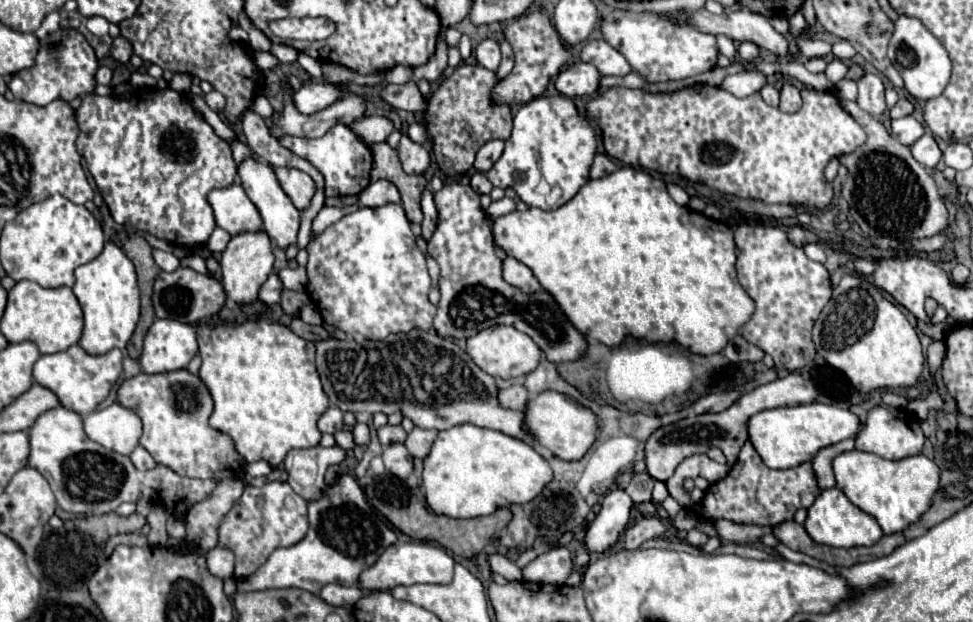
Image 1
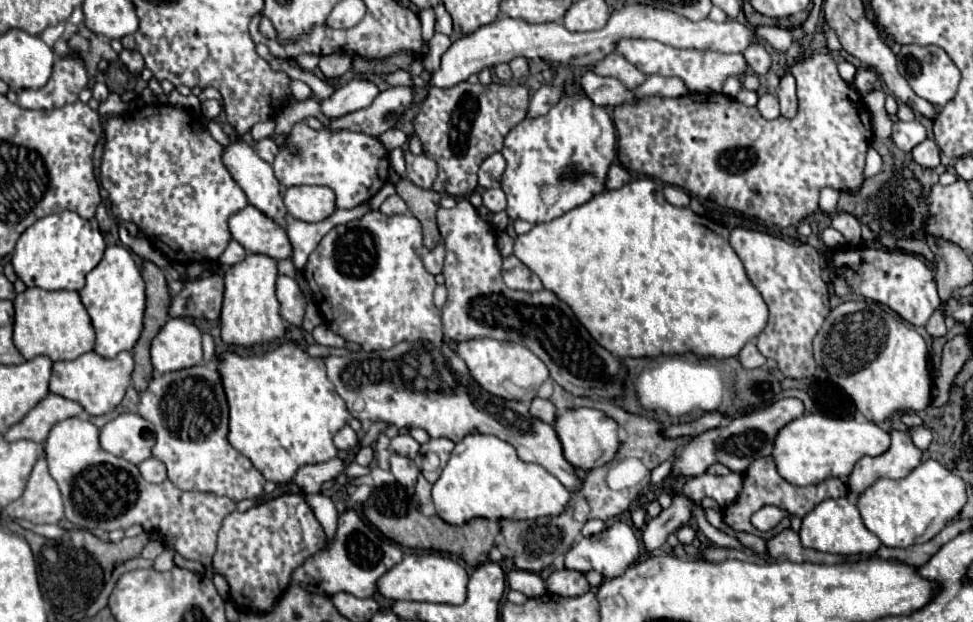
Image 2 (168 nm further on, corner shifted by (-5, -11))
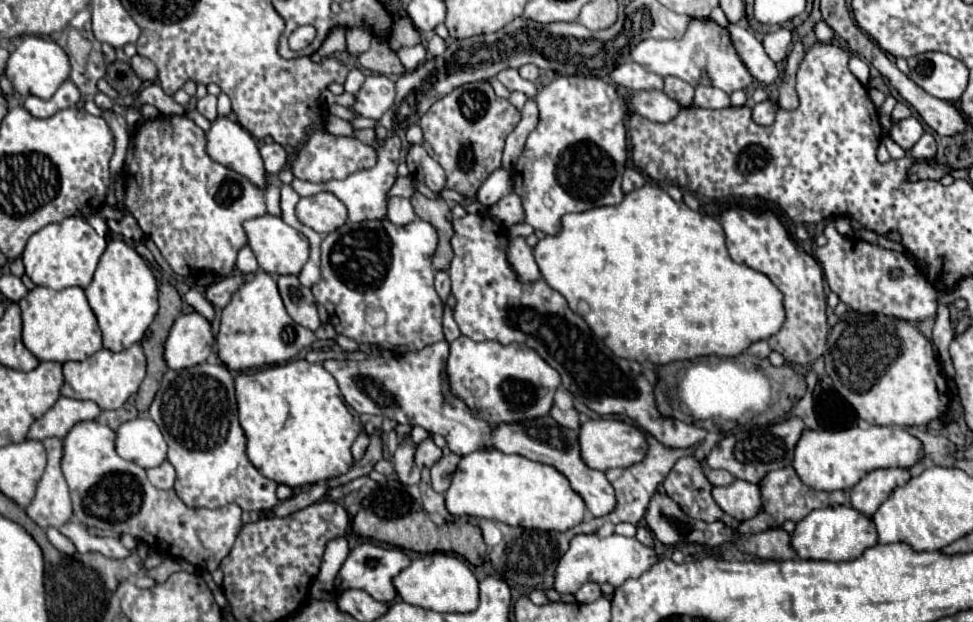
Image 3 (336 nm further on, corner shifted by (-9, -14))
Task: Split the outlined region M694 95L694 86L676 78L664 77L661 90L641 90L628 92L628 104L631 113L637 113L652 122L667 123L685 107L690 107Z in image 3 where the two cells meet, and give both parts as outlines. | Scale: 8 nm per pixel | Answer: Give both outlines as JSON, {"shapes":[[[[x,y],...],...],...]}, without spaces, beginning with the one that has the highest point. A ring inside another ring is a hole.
{"shapes":[[[[675,76],[664,77],[663,92],[670,98],[674,98],[683,106],[690,107],[694,95],[694,86],[676,78]]],[[[661,90],[630,91],[627,99],[631,113],[640,114],[647,120],[659,123],[673,120],[686,107]]]]}

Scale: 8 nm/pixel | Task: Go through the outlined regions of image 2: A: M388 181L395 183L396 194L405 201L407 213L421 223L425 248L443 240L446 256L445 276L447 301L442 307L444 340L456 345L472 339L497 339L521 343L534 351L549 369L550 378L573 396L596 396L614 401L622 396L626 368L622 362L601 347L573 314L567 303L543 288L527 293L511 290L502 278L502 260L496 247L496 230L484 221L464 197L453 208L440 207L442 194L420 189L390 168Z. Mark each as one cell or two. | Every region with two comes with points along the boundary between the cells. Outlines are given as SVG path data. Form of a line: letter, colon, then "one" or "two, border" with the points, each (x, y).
A: two, border (439, 205), (435, 211), (435, 221), (442, 239)

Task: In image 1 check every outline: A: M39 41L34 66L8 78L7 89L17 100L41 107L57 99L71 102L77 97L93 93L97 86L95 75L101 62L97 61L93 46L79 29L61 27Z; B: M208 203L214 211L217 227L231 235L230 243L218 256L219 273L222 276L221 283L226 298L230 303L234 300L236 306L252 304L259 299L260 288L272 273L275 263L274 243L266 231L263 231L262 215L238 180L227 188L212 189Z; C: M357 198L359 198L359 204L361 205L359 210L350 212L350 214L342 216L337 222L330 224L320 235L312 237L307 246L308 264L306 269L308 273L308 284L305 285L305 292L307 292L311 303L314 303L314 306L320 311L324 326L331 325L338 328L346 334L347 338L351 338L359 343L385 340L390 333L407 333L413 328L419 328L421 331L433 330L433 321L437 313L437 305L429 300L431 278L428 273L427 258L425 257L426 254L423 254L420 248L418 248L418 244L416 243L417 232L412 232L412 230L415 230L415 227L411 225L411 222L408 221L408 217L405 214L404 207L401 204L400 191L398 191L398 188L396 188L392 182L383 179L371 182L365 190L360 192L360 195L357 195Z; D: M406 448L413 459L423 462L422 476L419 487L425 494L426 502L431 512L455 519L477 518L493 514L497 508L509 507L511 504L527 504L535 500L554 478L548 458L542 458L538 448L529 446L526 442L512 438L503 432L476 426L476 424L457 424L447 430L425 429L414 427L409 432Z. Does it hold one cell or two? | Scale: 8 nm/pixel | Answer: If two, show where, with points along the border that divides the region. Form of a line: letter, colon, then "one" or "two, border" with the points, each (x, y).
A: one
B: two, border (262, 231), (244, 231), (231, 237)
C: two, border (400, 203), (391, 202), (375, 208), (361, 207)
D: two, border (439, 431), (431, 444), (429, 453), (423, 461)

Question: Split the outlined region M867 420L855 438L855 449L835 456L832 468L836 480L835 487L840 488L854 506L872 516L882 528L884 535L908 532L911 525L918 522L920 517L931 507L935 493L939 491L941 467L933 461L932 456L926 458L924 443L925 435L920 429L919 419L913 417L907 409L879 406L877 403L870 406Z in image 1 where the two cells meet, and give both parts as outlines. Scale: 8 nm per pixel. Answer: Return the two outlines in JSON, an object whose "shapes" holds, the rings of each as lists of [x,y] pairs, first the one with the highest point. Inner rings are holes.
{"shapes":[[[[877,403],[870,406],[867,420],[855,438],[855,450],[876,454],[885,460],[902,460],[908,456],[916,456],[924,452],[924,443],[927,445],[925,435],[920,429],[919,419],[913,417],[907,409],[879,406]]],[[[855,449],[839,454],[832,461],[833,476],[836,480],[835,487],[840,488],[854,506],[872,516],[882,528],[884,535],[908,532],[911,525],[918,522],[927,509],[930,509],[931,501],[933,501],[935,493],[939,491],[942,469],[933,461],[932,456],[929,455],[926,458],[925,454],[926,452],[921,452],[916,456],[902,458],[902,460],[885,460],[876,454],[860,452]]]]}

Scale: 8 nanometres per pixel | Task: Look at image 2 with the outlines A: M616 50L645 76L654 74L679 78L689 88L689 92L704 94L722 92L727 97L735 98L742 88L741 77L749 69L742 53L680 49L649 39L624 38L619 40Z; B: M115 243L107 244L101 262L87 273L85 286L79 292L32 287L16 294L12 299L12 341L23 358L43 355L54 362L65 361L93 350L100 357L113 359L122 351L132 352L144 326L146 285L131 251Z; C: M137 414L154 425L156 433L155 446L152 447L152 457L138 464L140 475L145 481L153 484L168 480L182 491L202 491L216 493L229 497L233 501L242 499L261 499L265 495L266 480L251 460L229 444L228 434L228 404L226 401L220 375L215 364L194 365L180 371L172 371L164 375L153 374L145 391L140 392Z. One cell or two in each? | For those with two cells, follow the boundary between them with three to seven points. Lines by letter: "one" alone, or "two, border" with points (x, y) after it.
A: two, border (740, 77), (738, 75), (730, 75), (723, 82), (722, 91)
B: two, border (78, 292), (78, 297), (92, 324), (95, 336), (93, 349)
C: two, border (152, 456), (163, 464), (168, 479)

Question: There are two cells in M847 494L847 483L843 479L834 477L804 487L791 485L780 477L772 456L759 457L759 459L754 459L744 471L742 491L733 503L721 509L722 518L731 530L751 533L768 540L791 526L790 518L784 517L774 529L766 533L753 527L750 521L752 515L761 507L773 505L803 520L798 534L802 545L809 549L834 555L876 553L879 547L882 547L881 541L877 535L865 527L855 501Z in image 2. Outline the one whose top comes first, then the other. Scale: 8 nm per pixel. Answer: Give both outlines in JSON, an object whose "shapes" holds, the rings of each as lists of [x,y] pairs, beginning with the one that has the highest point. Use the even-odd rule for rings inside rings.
{"shapes":[[[[772,456],[759,457],[759,459],[754,459],[753,462],[749,464],[746,471],[744,471],[742,491],[736,496],[733,503],[728,504],[725,508],[721,509],[722,518],[723,522],[725,522],[728,527],[731,527],[731,530],[751,533],[752,535],[757,535],[762,539],[768,540],[781,533],[781,531],[790,528],[791,520],[789,520],[789,517],[784,517],[771,531],[766,533],[758,531],[753,527],[750,520],[752,515],[759,511],[761,507],[773,505],[779,509],[783,509],[783,511],[787,511],[787,513],[790,513],[791,515],[796,515],[796,517],[800,517],[803,520],[803,517],[805,517],[807,513],[813,511],[813,509],[815,509],[819,503],[825,501],[825,499],[837,499],[846,496],[847,494],[847,483],[845,483],[843,479],[834,477],[804,487],[791,485],[791,483],[785,481],[783,477],[780,477]]],[[[848,495],[837,499],[825,499],[813,511],[803,517],[800,531],[798,531],[802,545],[834,555],[872,554],[882,547],[877,535],[865,527],[855,501]]]]}

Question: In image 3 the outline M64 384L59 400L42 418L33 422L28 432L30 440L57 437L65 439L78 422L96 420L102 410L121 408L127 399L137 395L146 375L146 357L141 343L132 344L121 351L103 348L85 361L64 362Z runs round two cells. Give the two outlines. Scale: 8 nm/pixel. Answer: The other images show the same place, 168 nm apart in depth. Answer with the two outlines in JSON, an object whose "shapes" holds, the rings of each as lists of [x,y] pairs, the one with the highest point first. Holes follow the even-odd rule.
{"shapes":[[[[141,343],[132,344],[121,351],[103,348],[85,361],[64,362],[64,384],[60,393],[74,400],[92,400],[102,410],[121,408],[127,399],[137,395],[146,375],[146,357]]],[[[61,395],[42,418],[33,422],[28,439],[40,441],[51,437],[65,439],[75,424],[96,420],[101,412],[102,408],[92,400],[74,400]]]]}

